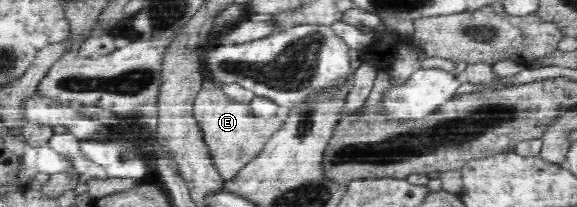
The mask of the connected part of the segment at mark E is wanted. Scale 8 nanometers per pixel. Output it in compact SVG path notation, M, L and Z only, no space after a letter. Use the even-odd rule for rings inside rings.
M203 86L195 98L192 111L225 182L231 180L245 164L259 156L263 145L275 131L279 131L284 122L279 117L257 117L250 104L230 99L221 87Z

